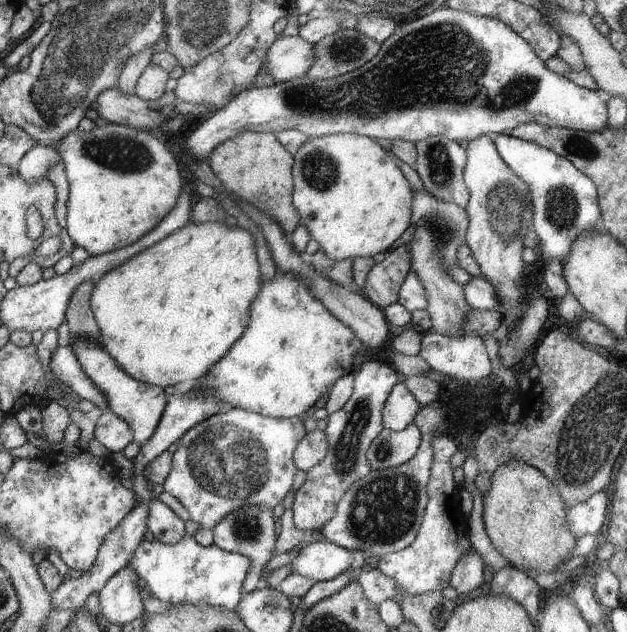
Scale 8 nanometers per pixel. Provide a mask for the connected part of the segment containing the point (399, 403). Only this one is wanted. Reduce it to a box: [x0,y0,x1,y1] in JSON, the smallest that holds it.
[382,381,420,431]

